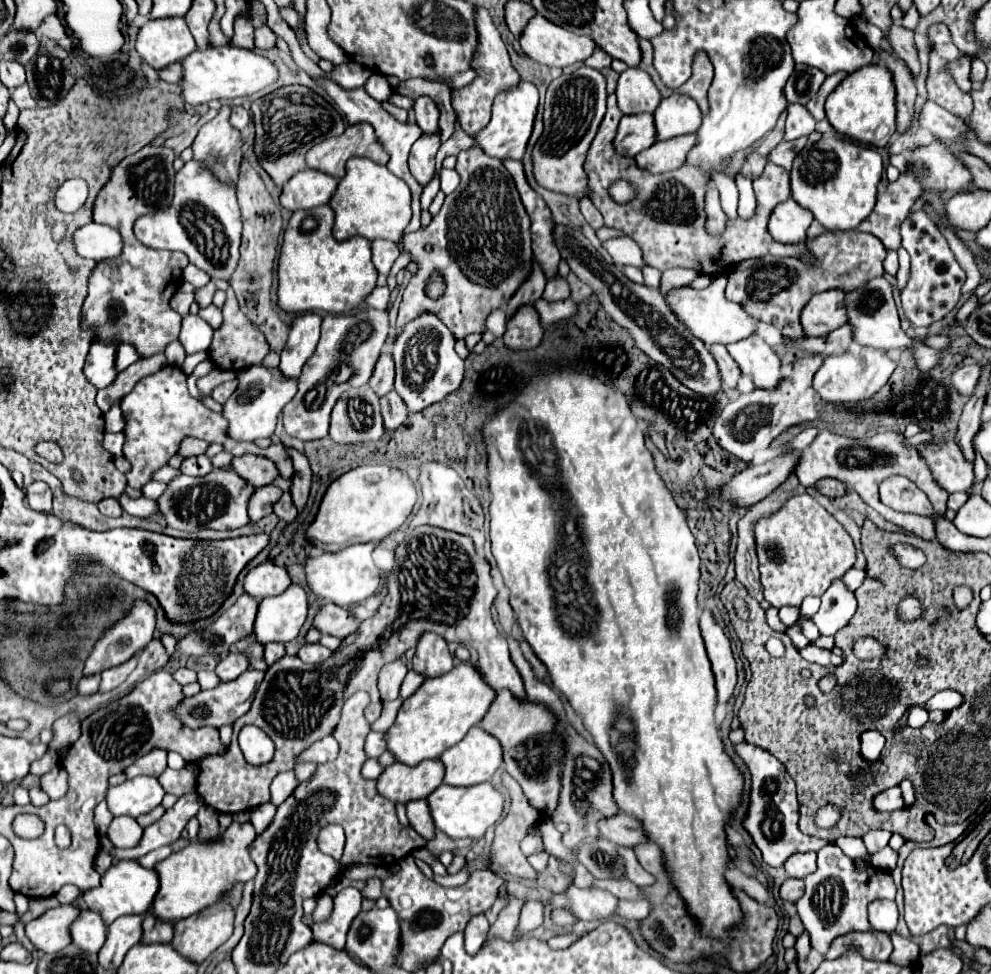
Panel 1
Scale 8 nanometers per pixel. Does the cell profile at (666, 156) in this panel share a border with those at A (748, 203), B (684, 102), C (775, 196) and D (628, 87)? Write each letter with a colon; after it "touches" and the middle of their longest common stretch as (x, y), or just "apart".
A: apart
B: touches (675, 138)
C: touches (656, 173)
D: apart

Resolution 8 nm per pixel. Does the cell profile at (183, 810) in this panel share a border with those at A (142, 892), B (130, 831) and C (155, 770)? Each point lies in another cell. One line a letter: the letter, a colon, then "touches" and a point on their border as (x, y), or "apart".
A: touches (127, 859)
B: touches (132, 847)
C: apart

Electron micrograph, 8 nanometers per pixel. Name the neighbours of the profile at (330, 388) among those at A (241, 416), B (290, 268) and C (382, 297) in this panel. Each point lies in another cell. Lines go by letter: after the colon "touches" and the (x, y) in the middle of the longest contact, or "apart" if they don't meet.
A: touches (292, 397)
B: touches (341, 314)
C: touches (375, 308)

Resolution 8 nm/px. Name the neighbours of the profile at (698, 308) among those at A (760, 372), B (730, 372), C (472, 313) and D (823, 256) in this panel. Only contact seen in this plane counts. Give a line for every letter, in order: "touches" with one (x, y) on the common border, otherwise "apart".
A: touches (741, 339)
B: touches (717, 343)
C: apart
D: touches (735, 302)

